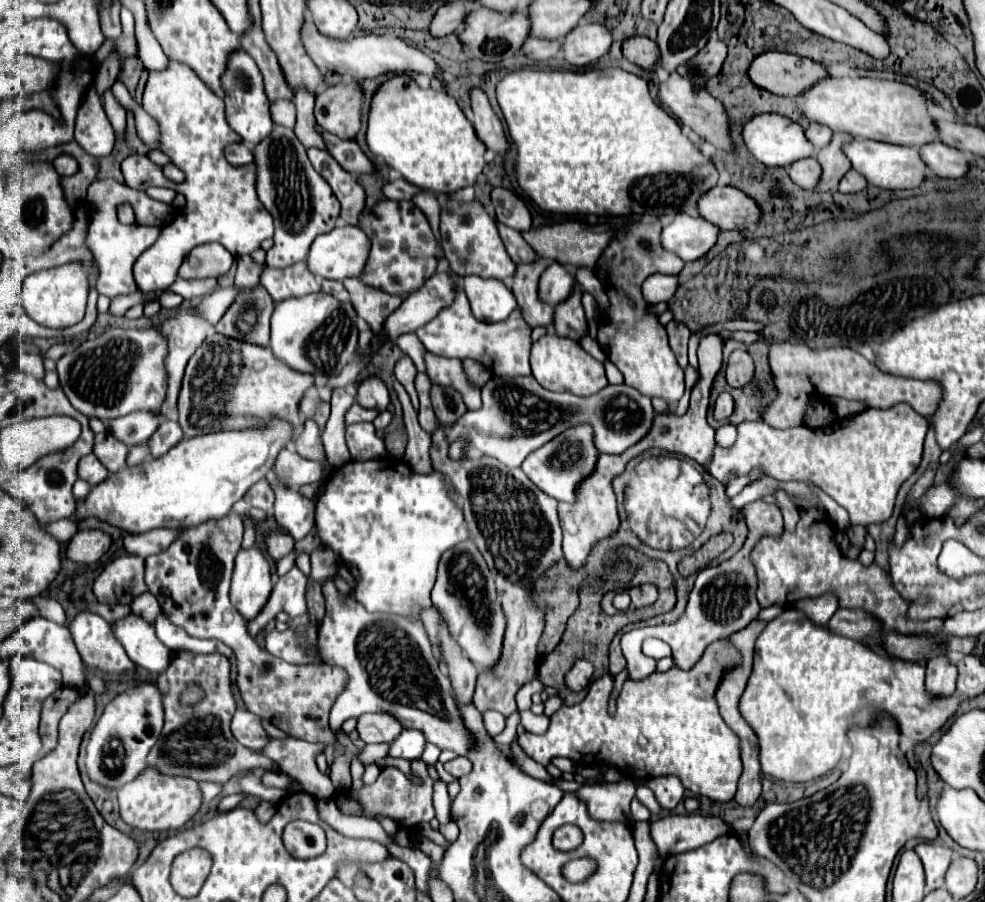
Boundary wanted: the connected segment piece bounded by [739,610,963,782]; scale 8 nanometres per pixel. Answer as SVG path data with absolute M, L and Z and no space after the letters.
M785 610L767 624L755 642L753 672L739 708L745 722L757 732L761 772L783 782L809 782L835 768L841 758L841 742L847 742L847 730L853 720L867 726L873 722L873 714L889 712L897 718L903 736L925 742L945 726L961 702L959 696L931 696L925 688L923 664L885 660L861 642L835 636L825 626L813 626L803 612Z

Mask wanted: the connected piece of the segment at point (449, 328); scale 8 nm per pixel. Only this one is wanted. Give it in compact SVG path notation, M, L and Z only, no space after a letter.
M449 270L449 276L457 280L457 300L449 308L443 308L439 316L435 316L429 324L421 326L415 334L425 344L425 348L437 356L445 358L471 358L475 362L481 362L491 372L495 370L495 376L529 376L529 348L531 348L531 328L525 324L519 310L511 312L507 320L501 322L479 322L469 308L469 300L463 292L461 278L455 276Z

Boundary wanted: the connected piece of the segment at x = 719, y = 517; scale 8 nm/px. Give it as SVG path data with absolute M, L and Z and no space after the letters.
M703 472L703 476L705 476L707 486L711 488L711 516L709 516L709 522L707 522L705 530L701 532L697 546L693 550L697 550L701 544L705 544L715 534L731 532L735 536L735 542L725 552L725 558L731 558L737 550L741 550L741 546L747 538L747 524L745 524L743 510L737 510L729 504L729 496L725 494L725 486L719 480L709 476L707 472Z

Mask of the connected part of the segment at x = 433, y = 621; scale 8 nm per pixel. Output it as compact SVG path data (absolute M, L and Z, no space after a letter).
M429 608L429 610L425 610L425 612L421 612L421 618L423 618L423 624L425 624L425 630L427 630L427 634L429 634L429 638L431 638L431 642L435 644L435 640L437 640L437 624L439 624L439 618L437 618L437 612L433 610L433 608Z

